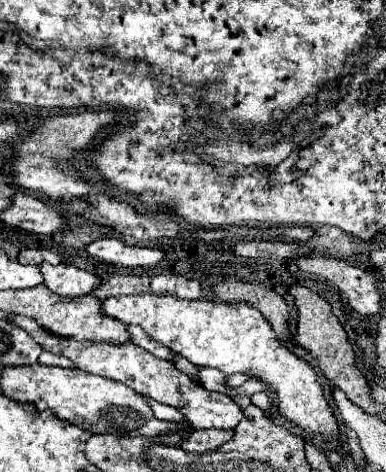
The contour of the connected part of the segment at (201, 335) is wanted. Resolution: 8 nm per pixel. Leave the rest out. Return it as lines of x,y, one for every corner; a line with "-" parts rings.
118,296
108,298
102,304
102,312
124,324
138,324
148,336
174,352
182,354
194,366
210,366
226,376
242,372
250,378
258,378
276,392
276,408
282,418
296,424
312,436
324,438
326,444
342,448
340,430
334,414
330,416
330,406
316,382
314,368
294,356
286,346
276,340
276,334
260,310
240,302
212,302
212,300
182,300
176,296

